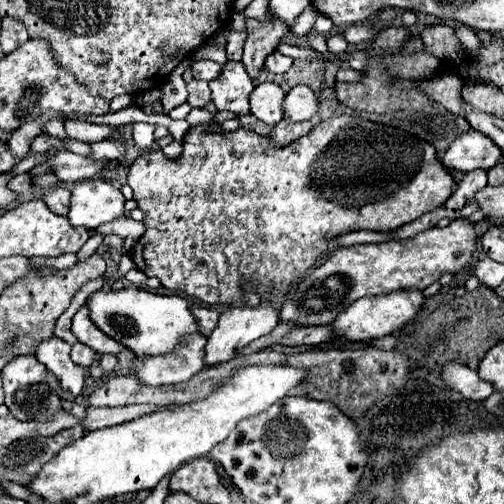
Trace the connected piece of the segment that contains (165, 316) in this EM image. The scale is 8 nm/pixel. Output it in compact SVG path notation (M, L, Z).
M126 287L122 291L96 291L86 301L90 319L122 347L134 355L164 355L176 349L186 335L198 333L196 317L190 311L190 303L178 295L156 295L138 287Z

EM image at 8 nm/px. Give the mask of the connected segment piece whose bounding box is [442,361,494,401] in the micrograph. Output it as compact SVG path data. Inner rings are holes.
M460 361L448 363L442 371L442 379L450 389L458 391L464 399L470 401L484 401L494 391L492 385L480 381L478 373Z

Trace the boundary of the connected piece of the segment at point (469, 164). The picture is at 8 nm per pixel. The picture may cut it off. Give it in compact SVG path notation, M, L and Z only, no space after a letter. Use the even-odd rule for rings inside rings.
M470 129L468 133L462 133L454 139L446 155L442 157L442 165L450 171L476 171L476 169L492 169L502 157L502 151L496 149L496 145L478 131Z

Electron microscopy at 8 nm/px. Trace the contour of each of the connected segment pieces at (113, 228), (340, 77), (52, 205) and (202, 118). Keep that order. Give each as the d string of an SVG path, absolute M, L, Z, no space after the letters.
M120 217L116 221L100 225L92 235L106 237L106 235L112 235L112 233L122 237L122 239L126 239L126 237L140 237L144 233L144 225L142 225L142 221L134 221L130 217Z
M338 69L336 81L346 81L346 83L356 83L362 79L362 71L354 71L354 69Z
M56 185L44 191L44 203L48 205L48 209L56 215L68 215L68 205L70 205L70 191L64 185Z
M192 109L188 113L186 121L194 127L194 125L200 125L200 123L212 123L214 121L214 115L208 109Z

